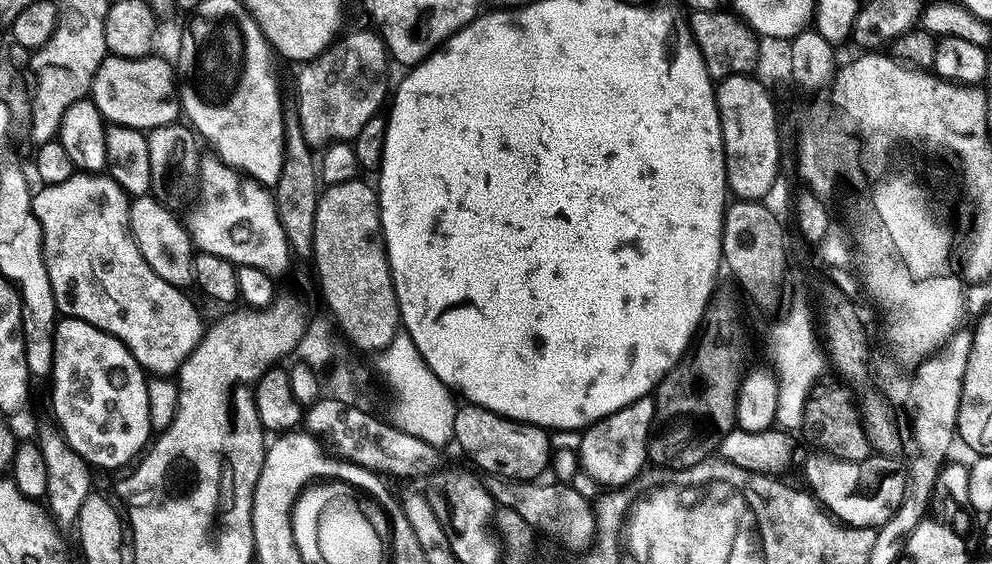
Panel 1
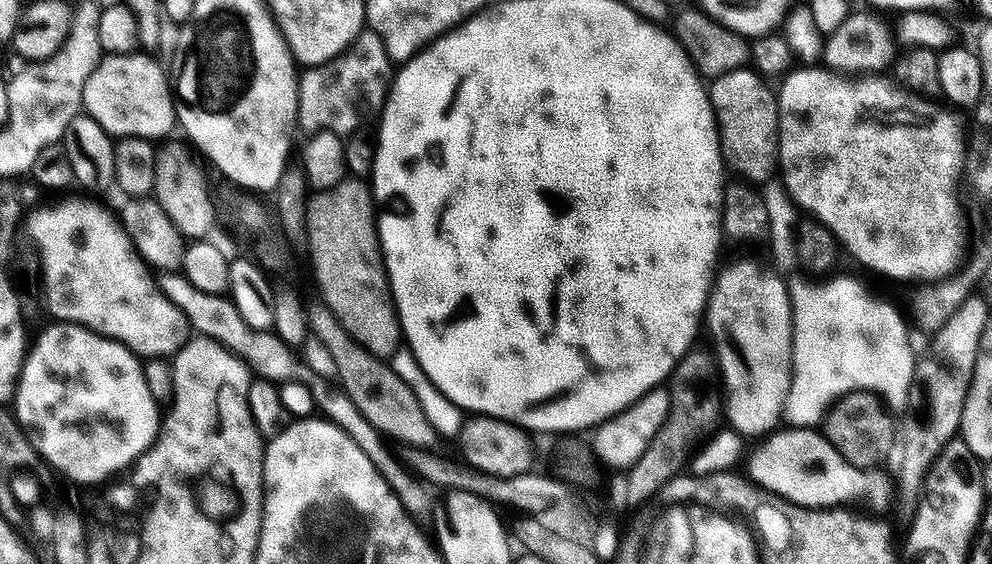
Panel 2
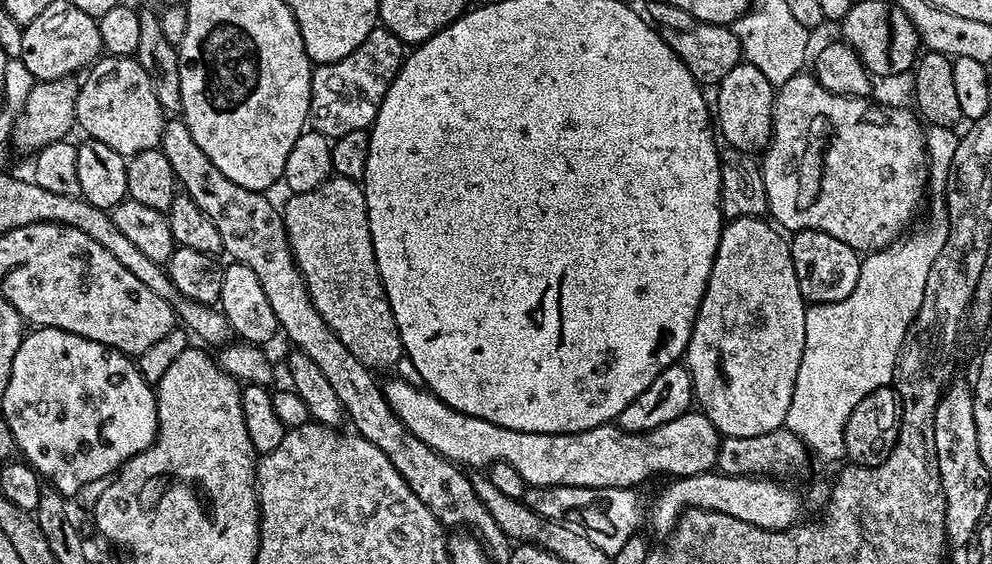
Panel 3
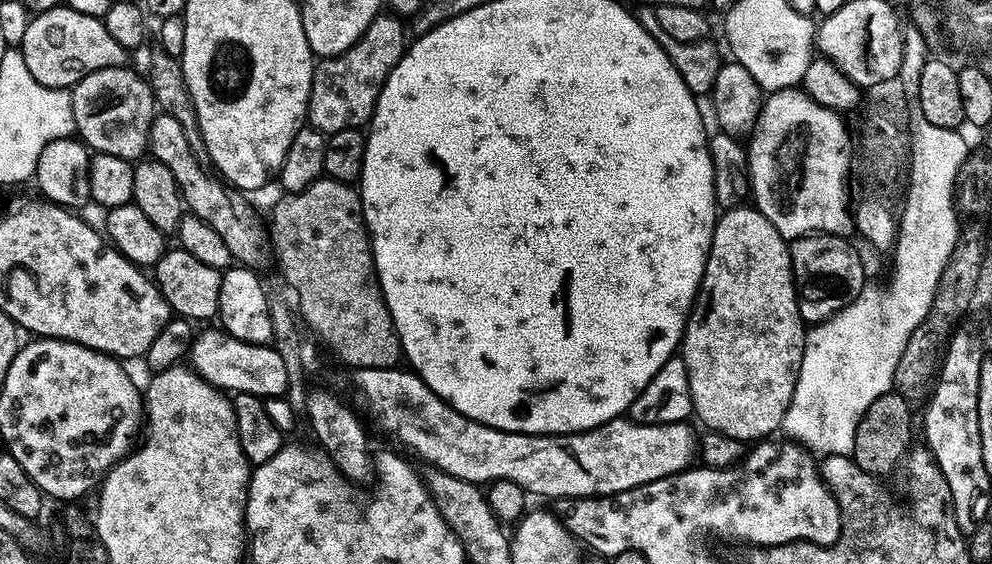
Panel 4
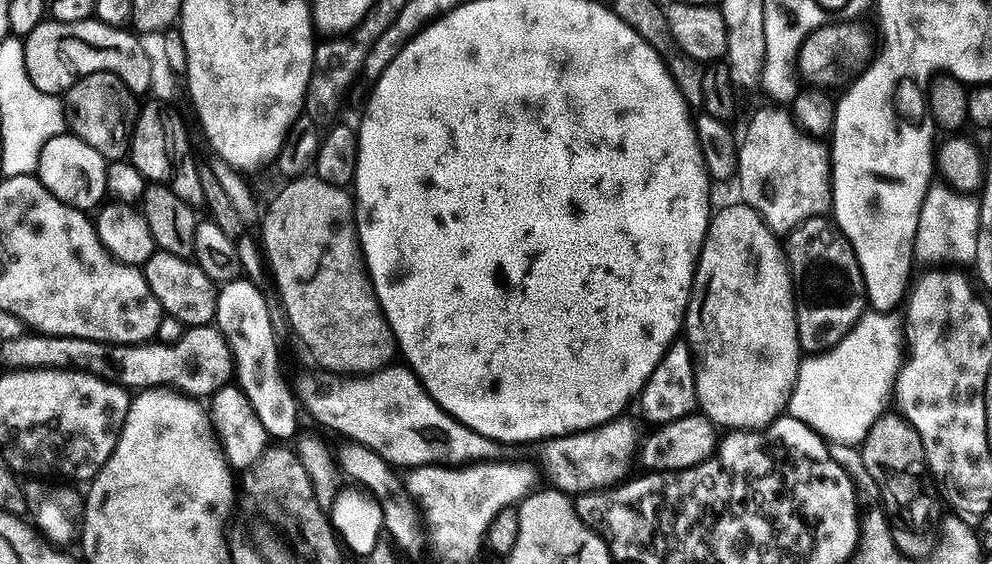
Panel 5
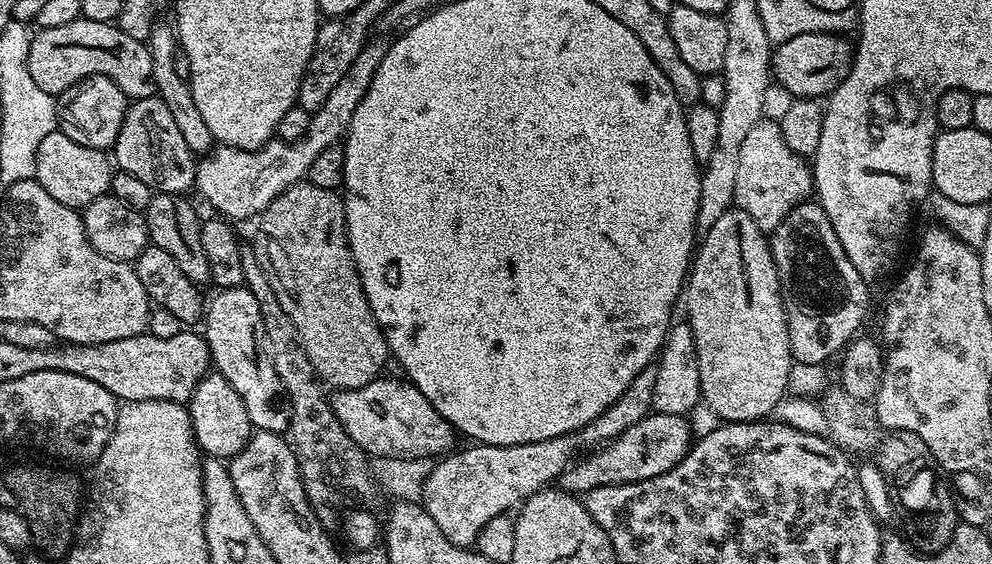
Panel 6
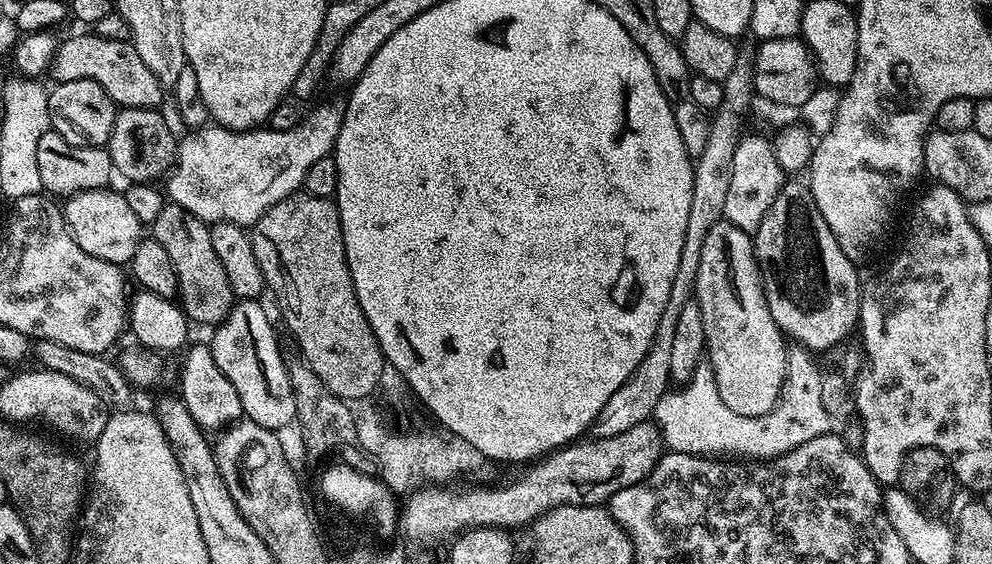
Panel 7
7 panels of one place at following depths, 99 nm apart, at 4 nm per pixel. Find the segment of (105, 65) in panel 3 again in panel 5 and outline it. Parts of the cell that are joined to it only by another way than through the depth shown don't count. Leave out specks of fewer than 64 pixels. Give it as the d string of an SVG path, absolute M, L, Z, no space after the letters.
M95 72L70 85L62 99L64 118L71 135L94 146L94 150L98 150L98 154L102 154L109 162L123 160L129 155L132 127L136 125L138 96L128 89L122 78L109 72Z

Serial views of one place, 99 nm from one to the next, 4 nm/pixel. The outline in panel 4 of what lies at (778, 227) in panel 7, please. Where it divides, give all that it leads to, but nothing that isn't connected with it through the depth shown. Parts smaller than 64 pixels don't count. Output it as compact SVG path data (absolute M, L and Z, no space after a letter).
M829 232L800 236L798 239L791 241L792 273L796 279L796 297L805 325L820 325L831 319L848 304L854 303L860 292L865 288L864 264L860 261L860 256L856 253L856 248L851 244L852 242L851 239L843 236L832 236Z

